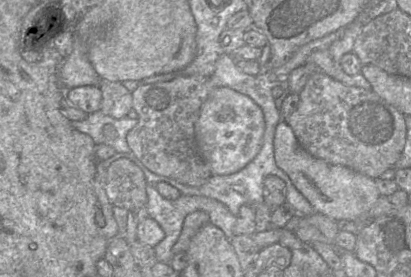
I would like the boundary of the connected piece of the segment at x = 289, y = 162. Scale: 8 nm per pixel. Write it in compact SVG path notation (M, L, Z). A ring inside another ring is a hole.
M284 121L279 122L275 129L274 157L277 166L288 175L314 211L337 222L362 219L381 196L375 179L346 166L327 163L307 152Z

